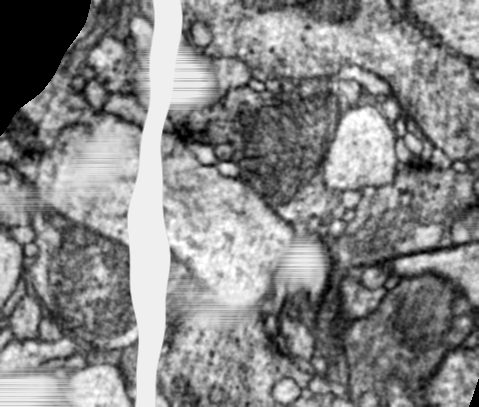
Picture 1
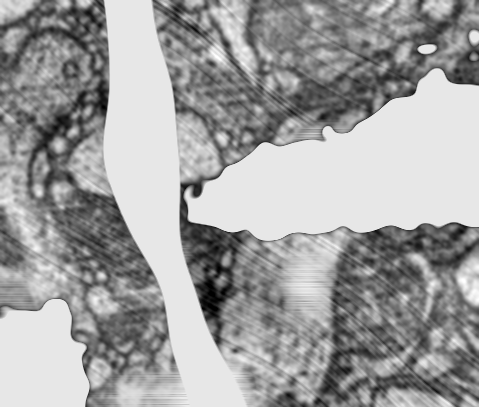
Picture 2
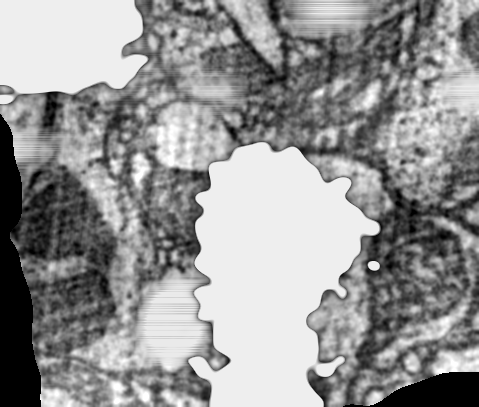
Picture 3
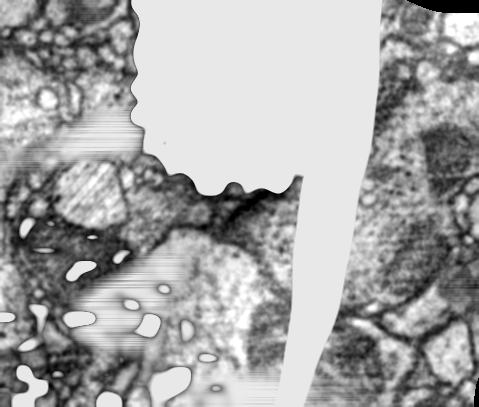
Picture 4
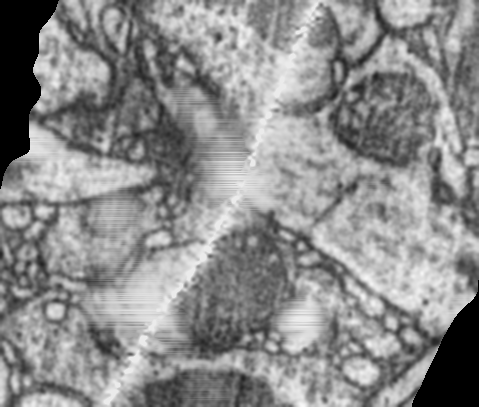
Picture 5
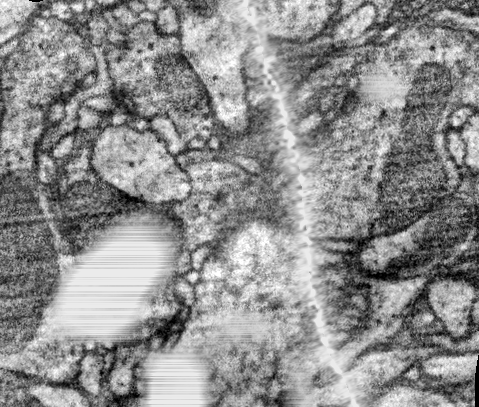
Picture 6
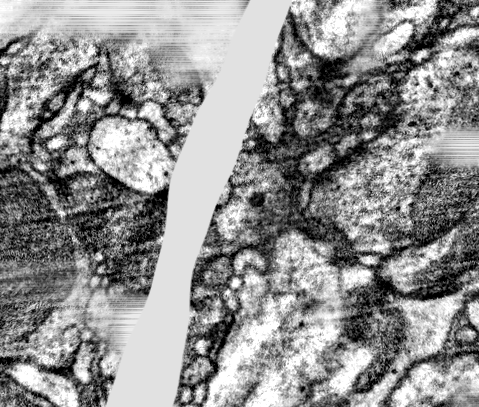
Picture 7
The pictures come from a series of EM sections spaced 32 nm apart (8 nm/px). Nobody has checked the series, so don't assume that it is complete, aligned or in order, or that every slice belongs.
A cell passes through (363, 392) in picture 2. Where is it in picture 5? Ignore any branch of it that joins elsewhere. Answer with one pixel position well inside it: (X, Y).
(473, 156)

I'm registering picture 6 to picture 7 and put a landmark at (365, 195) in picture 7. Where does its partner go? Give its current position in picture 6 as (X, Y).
(328, 180)

